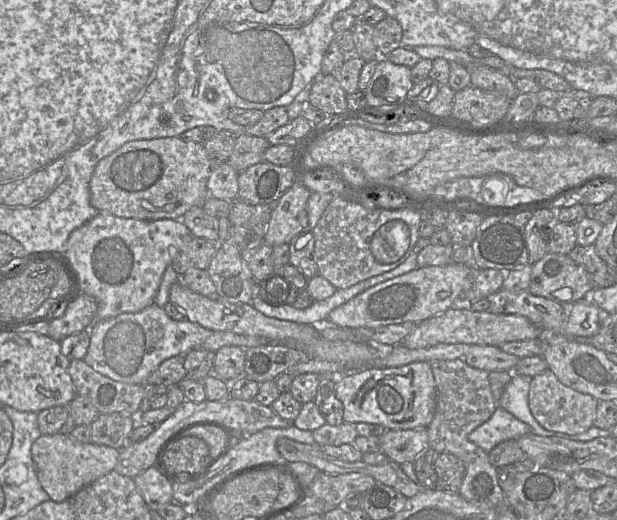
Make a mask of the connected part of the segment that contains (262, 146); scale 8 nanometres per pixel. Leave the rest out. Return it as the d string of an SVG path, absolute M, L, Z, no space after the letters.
M242 134L237 137L228 163L238 173L264 161L264 153L270 146L266 137Z

